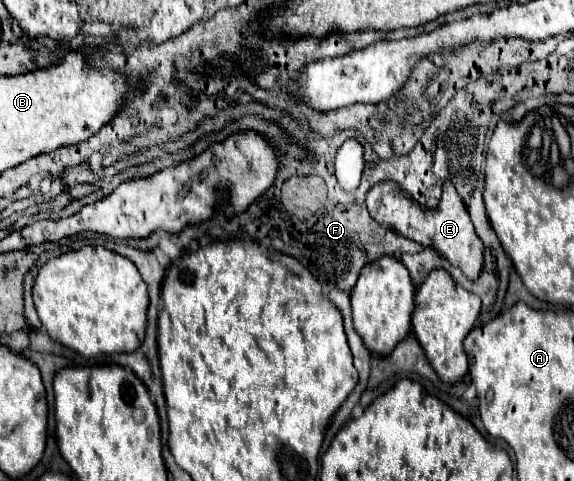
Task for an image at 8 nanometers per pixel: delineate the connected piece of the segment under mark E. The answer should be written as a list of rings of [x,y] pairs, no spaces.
[[[381,182],[375,184],[367,194],[367,210],[373,216],[373,220],[377,220],[379,224],[387,224],[393,230],[397,230],[401,236],[421,246],[433,248],[443,258],[447,258],[453,266],[461,268],[469,280],[477,280],[483,268],[483,242],[475,234],[469,212],[451,182],[443,184],[443,198],[435,210],[415,204],[409,198],[409,194],[401,190],[395,182]]]

